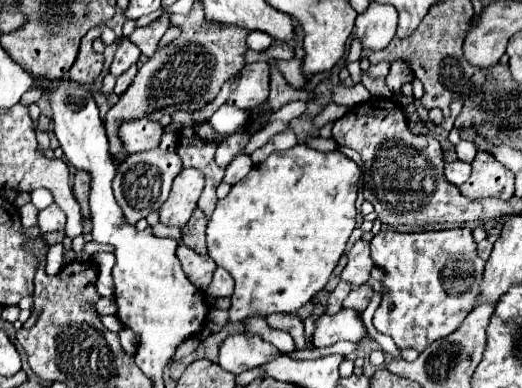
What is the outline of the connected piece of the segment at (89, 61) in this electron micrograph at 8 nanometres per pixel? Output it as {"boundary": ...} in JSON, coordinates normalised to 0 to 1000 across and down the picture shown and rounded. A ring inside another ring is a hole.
{"boundary":[[[180,70],[172,75],[161,95],[157,95],[157,111],[153,111],[153,131],[149,131],[149,147],[138,168],[138,178],[130,183],[130,198],[153,219],[172,219],[180,214],[180,204],[192,193],[195,183],[195,162],[199,162],[199,142],[195,137],[184,137],[176,126],[176,106],[192,95],[192,70]]]}

